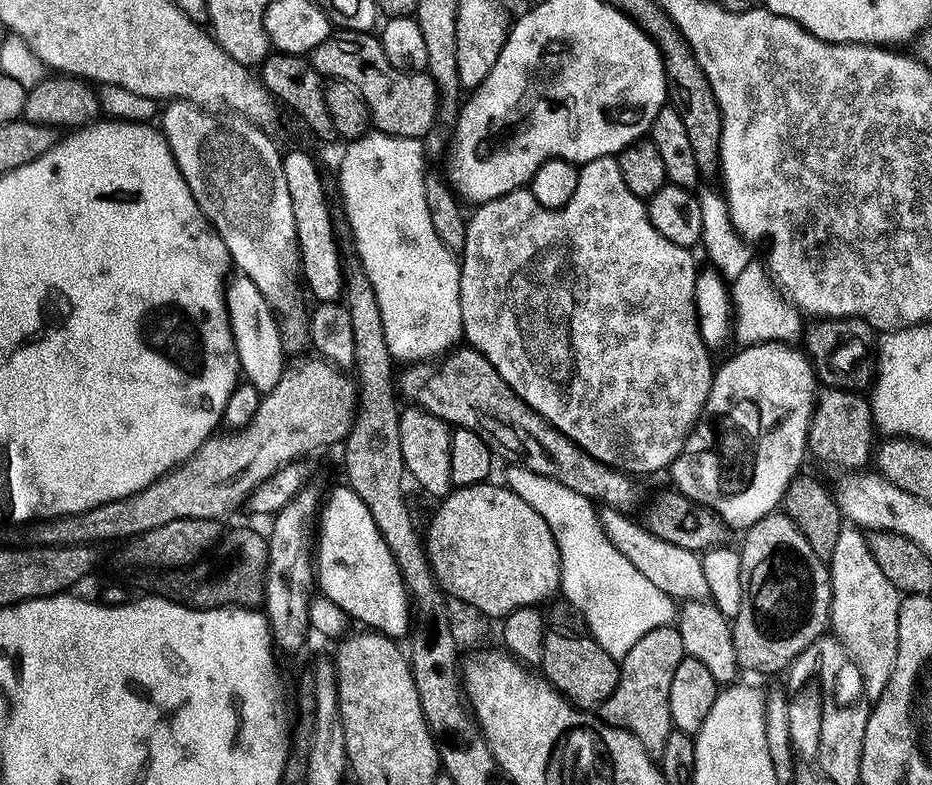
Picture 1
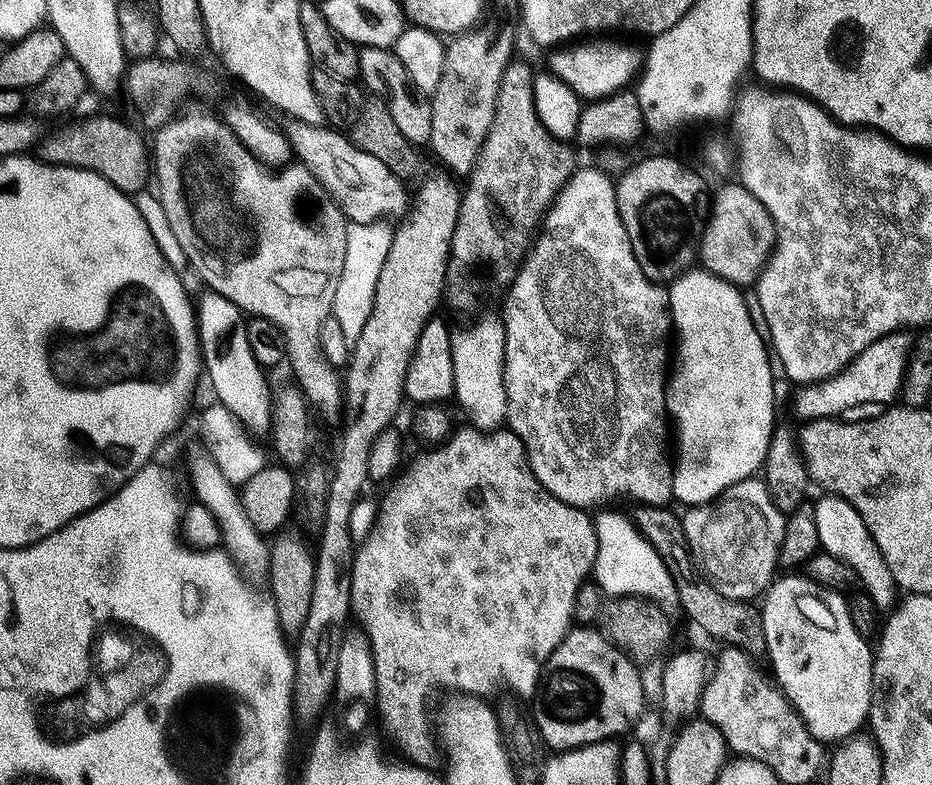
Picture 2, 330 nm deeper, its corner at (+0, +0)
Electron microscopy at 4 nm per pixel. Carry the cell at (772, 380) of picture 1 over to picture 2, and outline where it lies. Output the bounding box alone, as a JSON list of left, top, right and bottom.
[792,330,914,421]

